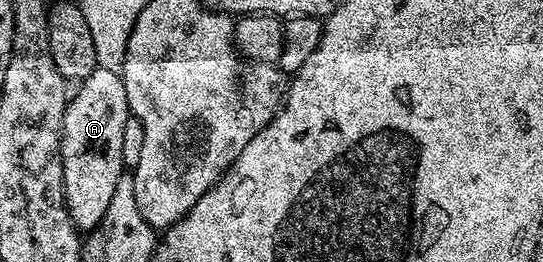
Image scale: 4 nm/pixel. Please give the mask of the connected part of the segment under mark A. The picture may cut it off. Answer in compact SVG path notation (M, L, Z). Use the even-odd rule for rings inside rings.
M101 67L96 68L92 71L92 75L85 77L75 89L78 90L75 93L73 90L72 96L66 103L66 110L62 116L62 135L58 142L58 156L62 158L62 196L64 198L66 214L70 217L70 224L74 226L75 230L83 231L82 229L90 229L90 231L94 231L101 225L104 215L108 211L108 203L112 203L112 195L116 195L116 191L120 187L121 181L118 180L122 177L122 152L126 149L126 120L131 120L132 114L130 104L126 98L126 92L124 91L124 83L119 74Z

